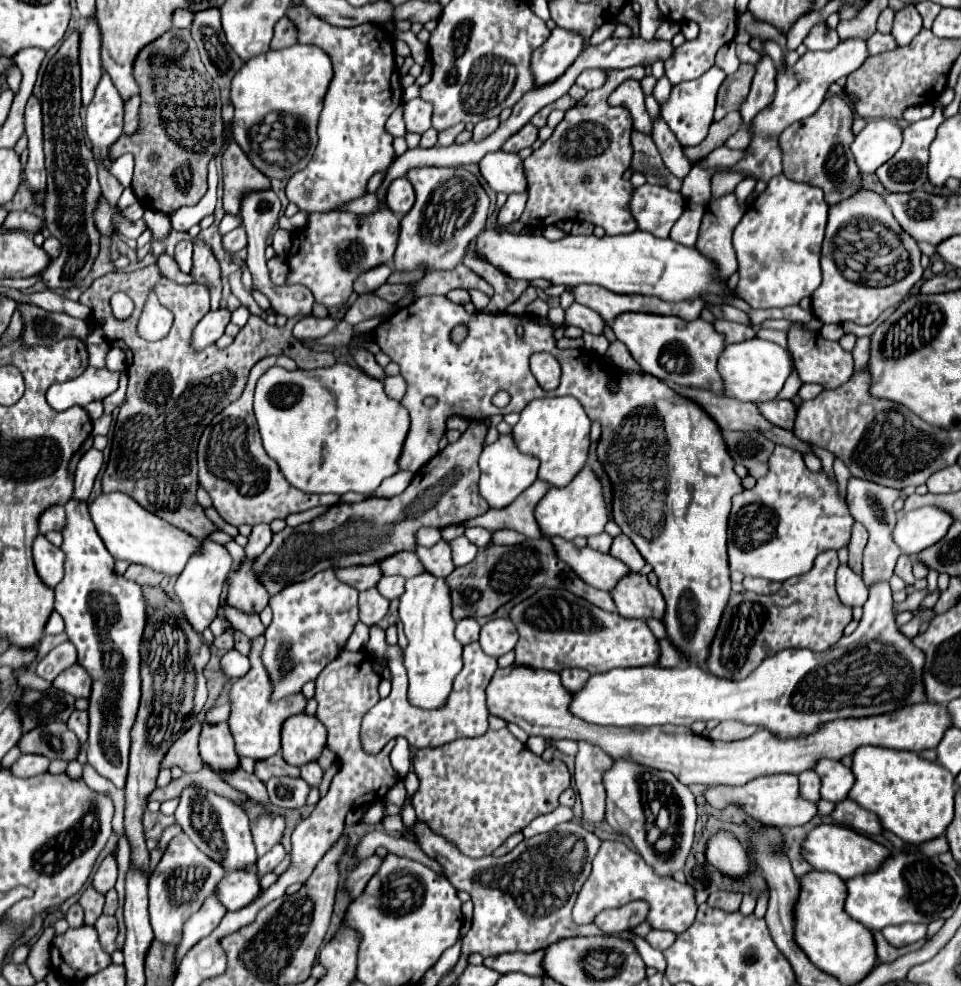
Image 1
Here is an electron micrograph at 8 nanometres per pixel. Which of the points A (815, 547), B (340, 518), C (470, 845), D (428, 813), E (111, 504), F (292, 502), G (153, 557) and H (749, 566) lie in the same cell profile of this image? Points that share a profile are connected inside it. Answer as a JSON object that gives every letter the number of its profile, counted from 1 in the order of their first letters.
{"A":1,"B":2,"C":3,"D":3,"E":4,"F":5,"G":4,"H":1}

